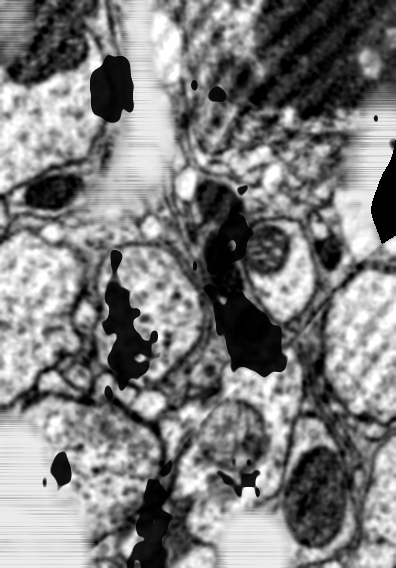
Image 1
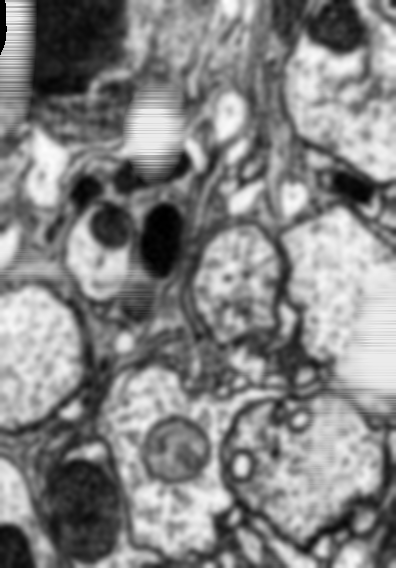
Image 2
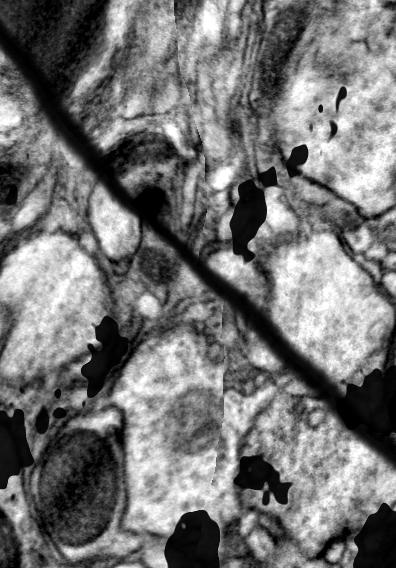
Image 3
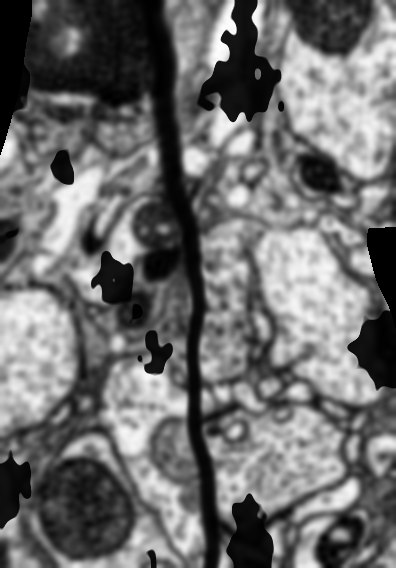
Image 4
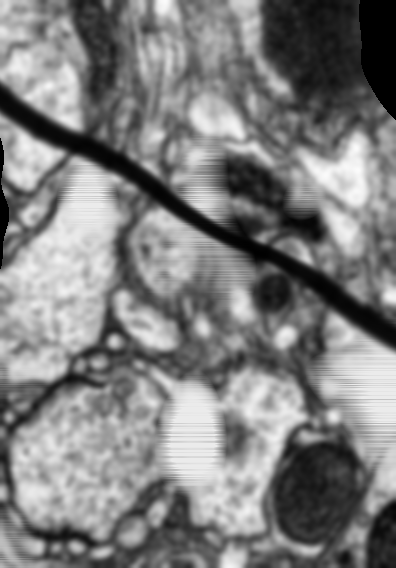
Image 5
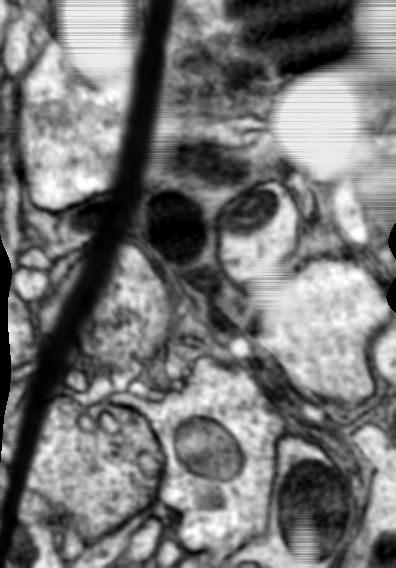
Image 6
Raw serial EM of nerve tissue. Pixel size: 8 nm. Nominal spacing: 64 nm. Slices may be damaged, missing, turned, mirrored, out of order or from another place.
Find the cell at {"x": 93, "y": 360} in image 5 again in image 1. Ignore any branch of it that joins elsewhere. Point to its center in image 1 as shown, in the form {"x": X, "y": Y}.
{"x": 80, "y": 376}

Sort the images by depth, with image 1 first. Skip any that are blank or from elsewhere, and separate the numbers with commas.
1, 4, 6, 2, 3, 5

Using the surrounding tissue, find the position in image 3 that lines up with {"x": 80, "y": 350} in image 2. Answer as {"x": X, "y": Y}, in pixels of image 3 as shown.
{"x": 104, "y": 306}

